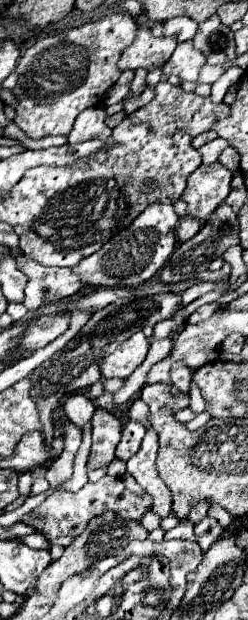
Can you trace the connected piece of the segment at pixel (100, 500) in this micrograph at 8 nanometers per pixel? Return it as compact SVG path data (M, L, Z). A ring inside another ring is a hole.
M105 475L101 481L97 483L87 483L81 491L77 493L69 493L69 491L55 491L51 497L47 497L37 509L33 509L29 515L23 517L23 523L35 525L39 533L45 533L49 537L51 545L61 545L67 547L77 535L81 535L87 527L87 523L95 517L101 515L107 509L113 509L115 513L119 513L123 519L141 519L143 513L151 507L151 497L149 495L135 495L131 491L125 489L121 477L109 477ZM37 515L43 515L43 521L35 521Z

